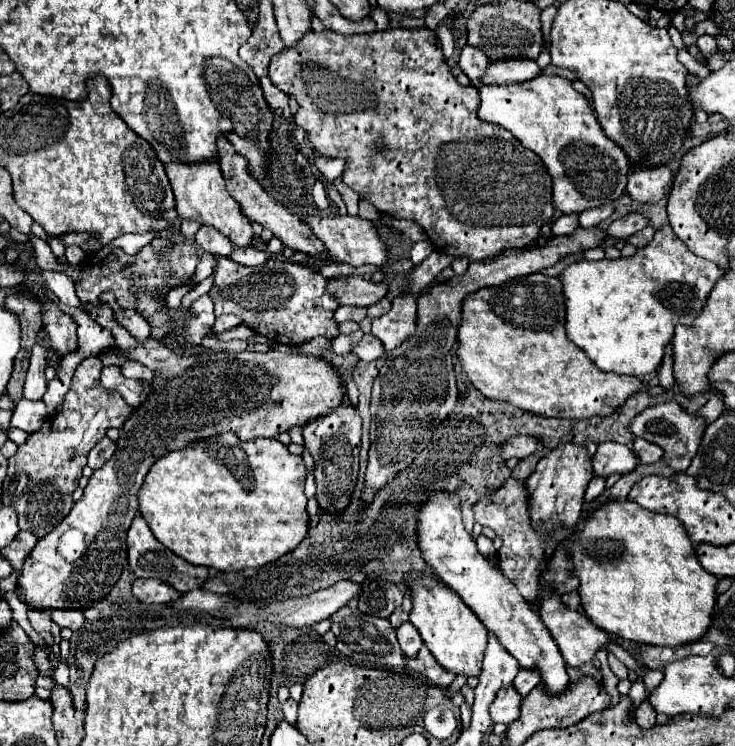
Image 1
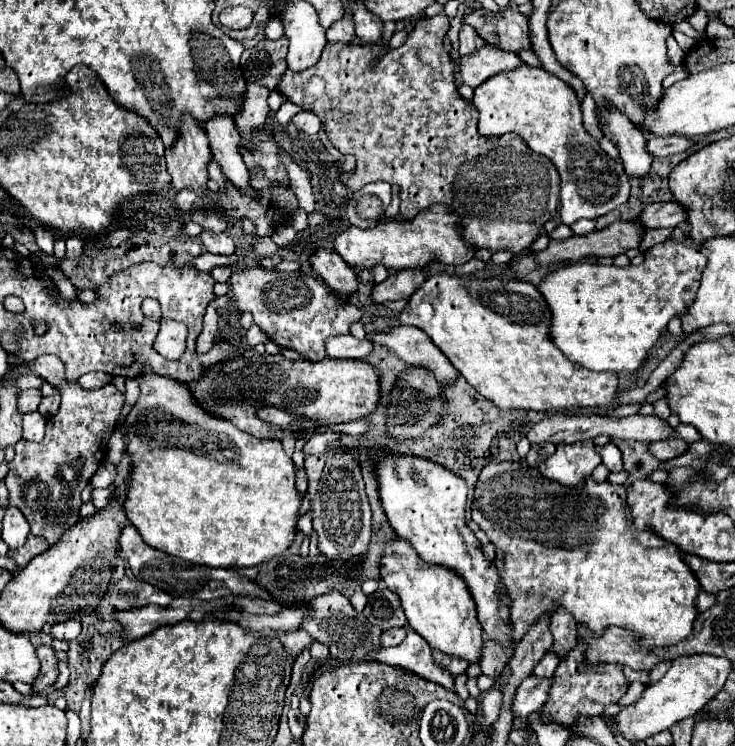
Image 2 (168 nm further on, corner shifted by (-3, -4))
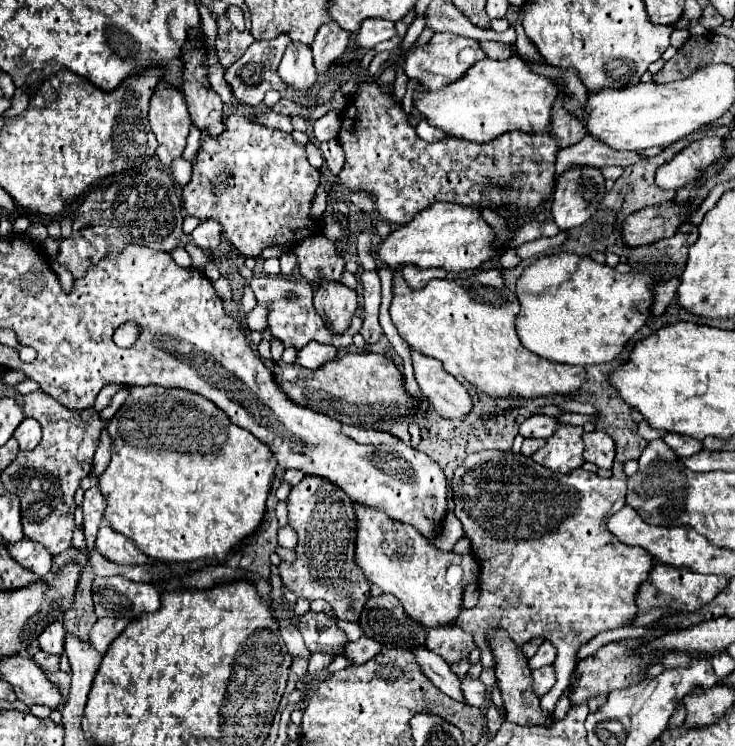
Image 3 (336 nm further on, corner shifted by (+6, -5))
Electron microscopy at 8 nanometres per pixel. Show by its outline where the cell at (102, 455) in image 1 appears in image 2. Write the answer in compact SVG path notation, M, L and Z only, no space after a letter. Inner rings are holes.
M103 464L95 472L95 478L91 478L91 488L95 490L95 488L107 488L107 486L111 486L115 476L117 476L117 468L111 466L111 464Z

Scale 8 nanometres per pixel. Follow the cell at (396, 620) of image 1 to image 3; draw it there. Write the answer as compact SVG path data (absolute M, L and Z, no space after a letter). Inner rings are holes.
M360 637L360 639L354 641L354 643L346 643L344 655L350 657L354 665L362 665L362 663L366 663L368 659L376 657L378 651L382 651L384 647L386 647L386 645L382 645L382 643L374 641L374 639L370 639L370 637Z

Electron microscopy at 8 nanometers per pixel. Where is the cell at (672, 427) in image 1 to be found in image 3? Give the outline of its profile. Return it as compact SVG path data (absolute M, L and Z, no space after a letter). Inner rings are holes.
M532 415L520 425L520 435L524 439L536 439L536 437L550 437L556 431L558 419L550 415Z

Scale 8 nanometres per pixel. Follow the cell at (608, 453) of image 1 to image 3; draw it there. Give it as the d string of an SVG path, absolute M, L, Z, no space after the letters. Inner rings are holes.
M600 431L584 433L584 461L596 463L600 469L612 469L614 461L614 441Z

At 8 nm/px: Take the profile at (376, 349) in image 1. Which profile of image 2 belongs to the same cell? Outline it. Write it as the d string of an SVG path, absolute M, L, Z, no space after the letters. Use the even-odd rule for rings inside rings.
M351 334L347 336L331 336L325 342L327 356L331 358L353 358L363 360L371 352L373 344L369 340L357 340Z

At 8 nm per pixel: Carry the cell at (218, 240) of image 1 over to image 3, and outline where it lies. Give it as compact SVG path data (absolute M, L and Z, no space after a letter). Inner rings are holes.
M216 221L200 223L192 231L192 241L206 253L214 253L214 249L220 245L220 237L222 237L222 229Z

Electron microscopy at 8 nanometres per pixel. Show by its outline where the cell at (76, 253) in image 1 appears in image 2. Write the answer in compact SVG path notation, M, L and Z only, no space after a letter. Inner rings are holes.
M81 236L67 238L67 258L75 258L81 252L83 252L83 238Z

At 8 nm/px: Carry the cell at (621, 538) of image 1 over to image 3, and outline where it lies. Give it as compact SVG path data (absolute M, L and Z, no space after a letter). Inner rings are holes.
M480 451L480 453L472 453L466 457L466 461L462 463L462 467L456 469L454 477L452 477L452 493L454 493L454 513L456 517L460 519L460 523L464 525L464 533L466 537L470 539L472 543L472 553L474 557L478 559L478 565L480 565L480 579L478 579L478 587L480 587L480 599L476 603L474 609L466 609L464 613L460 613L460 619L458 619L458 627L462 627L462 631L474 635L474 633L480 633L484 635L484 641L490 649L490 639L494 637L496 631L504 629L508 631L510 639L514 639L516 645L524 645L526 641L534 639L534 637L544 637L548 639L554 647L556 647L556 661L554 661L554 671L556 671L556 685L546 693L542 695L540 699L540 707L544 713L548 713L550 721L556 723L556 717L552 715L554 713L554 707L556 707L556 701L560 699L560 695L566 691L568 683L570 683L570 675L574 671L574 665L576 665L576 653L578 649L588 643L592 637L596 637L598 633L602 631L608 631L608 629L618 629L618 627L630 626L634 620L636 613L638 613L638 605L636 605L636 597L638 597L638 587L648 579L650 575L650 567L654 565L652 563L652 557L650 553L646 553L642 547L630 547L630 545L624 545L620 543L606 527L610 515L614 515L616 509L610 509L610 505L614 501L620 501L626 497L626 483L620 481L620 479L602 479L598 477L596 473L588 473L584 469L574 469L572 473L554 473L538 463L534 463L532 459L524 457L524 455L516 455L512 451Z

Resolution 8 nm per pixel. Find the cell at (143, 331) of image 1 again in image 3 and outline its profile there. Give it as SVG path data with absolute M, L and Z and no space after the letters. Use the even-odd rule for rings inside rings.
M160 385L136 387L136 405L124 403L118 409L118 413L110 419L108 433L112 437L112 461L100 477L100 489L102 489L102 493L106 495L106 501L108 501L104 517L110 521L112 529L116 529L118 533L132 539L144 555L148 555L152 559L168 561L168 563L174 563L174 561L176 563L186 563L186 561L198 561L198 559L224 561L232 553L232 549L238 549L238 545L244 543L244 539L258 533L258 529L264 521L264 515L266 515L266 499L272 491L276 459L260 439L256 439L244 427L234 425L228 419L228 415L222 409L218 409L212 401L208 401L208 399L196 395L196 393L190 393L186 389L164 389Z

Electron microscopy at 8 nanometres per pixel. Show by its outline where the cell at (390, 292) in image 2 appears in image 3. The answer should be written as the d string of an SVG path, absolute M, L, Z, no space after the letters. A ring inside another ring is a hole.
M406 265L406 267L402 267L402 277L408 283L408 287L420 289L434 277L444 279L446 271L442 271L442 269L418 269L416 265Z

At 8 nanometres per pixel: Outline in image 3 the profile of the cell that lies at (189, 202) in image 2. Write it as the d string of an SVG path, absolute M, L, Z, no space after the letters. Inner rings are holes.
M178 159L176 163L172 163L172 177L180 187L184 187L190 181L190 175L192 175L192 163L190 161Z

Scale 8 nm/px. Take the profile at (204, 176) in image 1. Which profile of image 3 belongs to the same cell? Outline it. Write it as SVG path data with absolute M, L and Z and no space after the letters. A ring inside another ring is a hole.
M158 83L150 99L150 127L158 139L158 161L172 165L174 159L182 157L192 127L184 95L178 89Z

